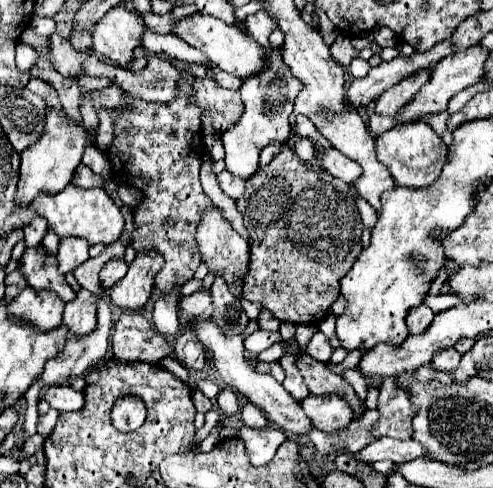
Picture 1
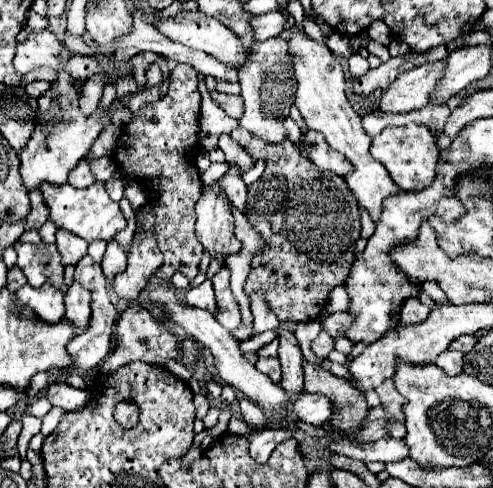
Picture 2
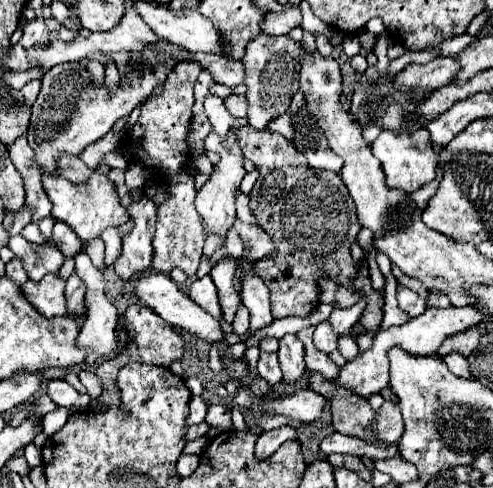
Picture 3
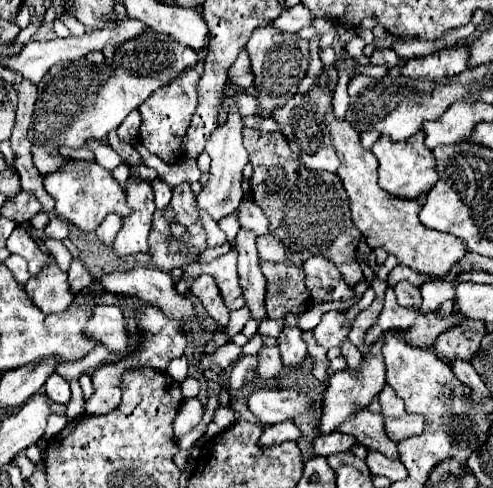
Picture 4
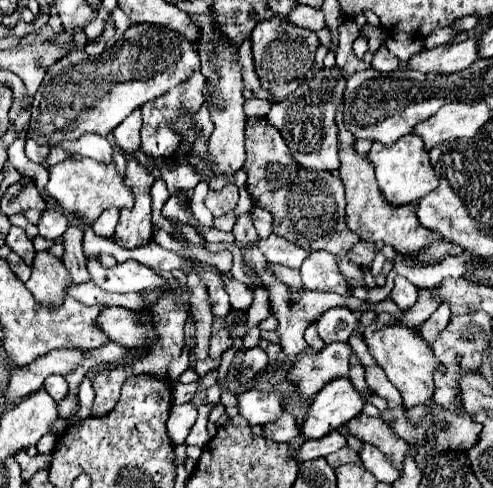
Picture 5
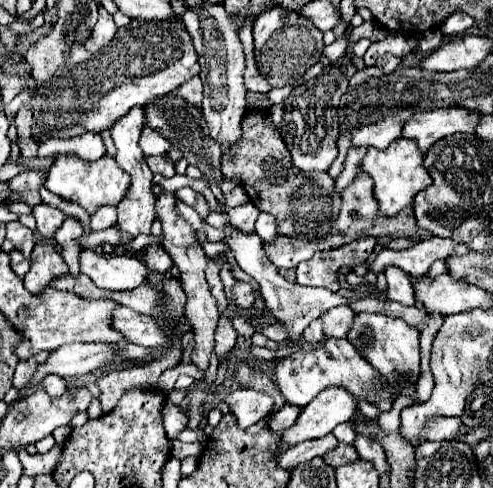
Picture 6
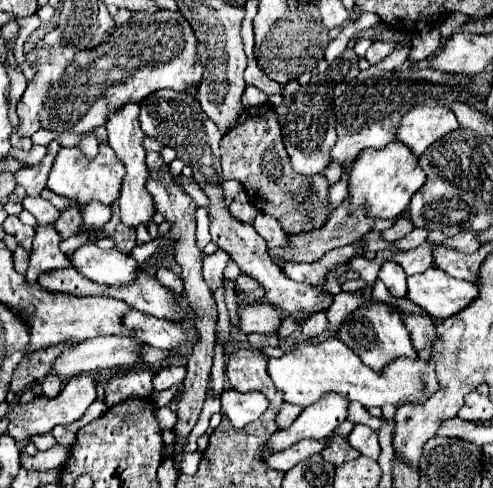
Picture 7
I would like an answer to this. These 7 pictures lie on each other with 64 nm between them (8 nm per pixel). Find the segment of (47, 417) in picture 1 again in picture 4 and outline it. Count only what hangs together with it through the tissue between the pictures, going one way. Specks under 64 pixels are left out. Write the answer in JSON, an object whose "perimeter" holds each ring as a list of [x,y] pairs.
{"perimeter":[[[50,414],[50,416],[48,416],[48,426],[46,426],[44,436],[48,436],[48,438],[50,438],[50,436],[58,434],[66,424],[68,424],[66,414]]]}

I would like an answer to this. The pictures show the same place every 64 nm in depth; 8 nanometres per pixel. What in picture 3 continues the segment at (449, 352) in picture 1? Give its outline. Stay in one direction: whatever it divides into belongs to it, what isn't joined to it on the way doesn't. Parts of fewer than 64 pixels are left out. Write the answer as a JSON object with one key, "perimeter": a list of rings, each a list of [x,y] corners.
{"perimeter":[[[452,352],[452,354],[446,354],[446,356],[440,356],[440,360],[442,360],[442,362],[448,366],[448,370],[450,370],[452,374],[472,378],[472,374],[468,372],[468,362],[466,362],[466,358],[464,358],[462,354]]]}

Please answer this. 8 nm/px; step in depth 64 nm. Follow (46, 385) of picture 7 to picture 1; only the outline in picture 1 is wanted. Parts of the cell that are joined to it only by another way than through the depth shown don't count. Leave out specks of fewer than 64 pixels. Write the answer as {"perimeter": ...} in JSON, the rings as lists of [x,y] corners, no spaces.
{"perimeter":[[[70,386],[48,388],[46,394],[44,394],[44,400],[46,400],[52,408],[56,408],[56,410],[60,410],[60,412],[64,412],[64,410],[76,412],[76,410],[82,410],[82,408],[84,408],[84,394],[82,394],[82,392],[76,392],[76,390],[70,388]]]}

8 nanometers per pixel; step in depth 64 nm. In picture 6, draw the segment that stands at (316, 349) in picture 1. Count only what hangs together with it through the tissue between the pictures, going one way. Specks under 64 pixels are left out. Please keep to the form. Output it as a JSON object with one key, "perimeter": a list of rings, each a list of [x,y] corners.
{"perimeter":[[[348,304],[344,306],[336,306],[328,312],[324,312],[322,316],[322,324],[324,324],[324,336],[326,338],[346,338],[354,320],[354,312]]]}

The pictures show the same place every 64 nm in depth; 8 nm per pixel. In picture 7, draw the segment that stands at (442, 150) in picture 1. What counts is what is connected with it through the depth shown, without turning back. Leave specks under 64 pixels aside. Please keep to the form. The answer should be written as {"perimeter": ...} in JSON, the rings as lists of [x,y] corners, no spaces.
{"perimeter":[[[394,140],[382,150],[366,148],[358,154],[350,174],[348,192],[354,210],[360,206],[368,206],[368,216],[372,218],[396,218],[408,208],[410,198],[424,186],[424,182],[426,174],[418,166],[416,154],[410,152],[400,140]]]}

